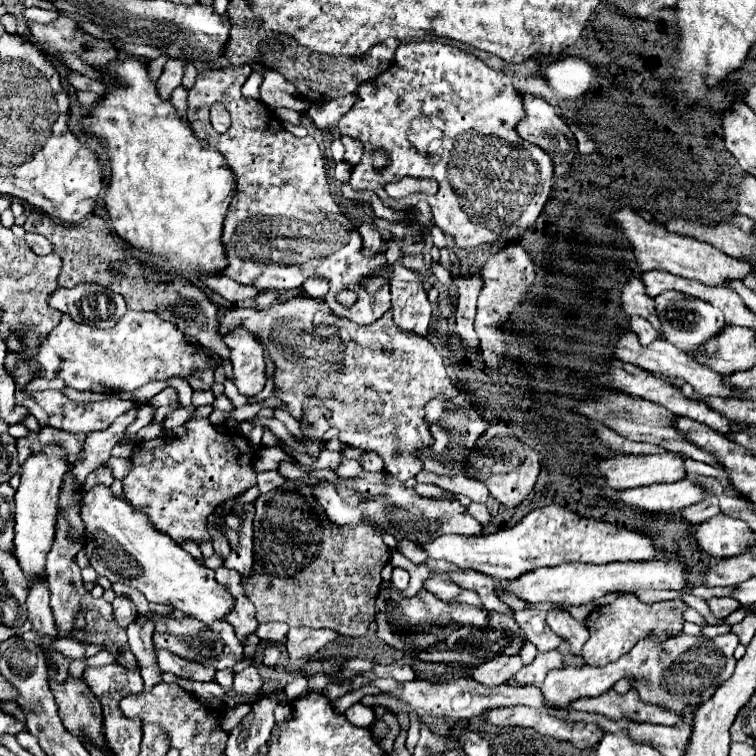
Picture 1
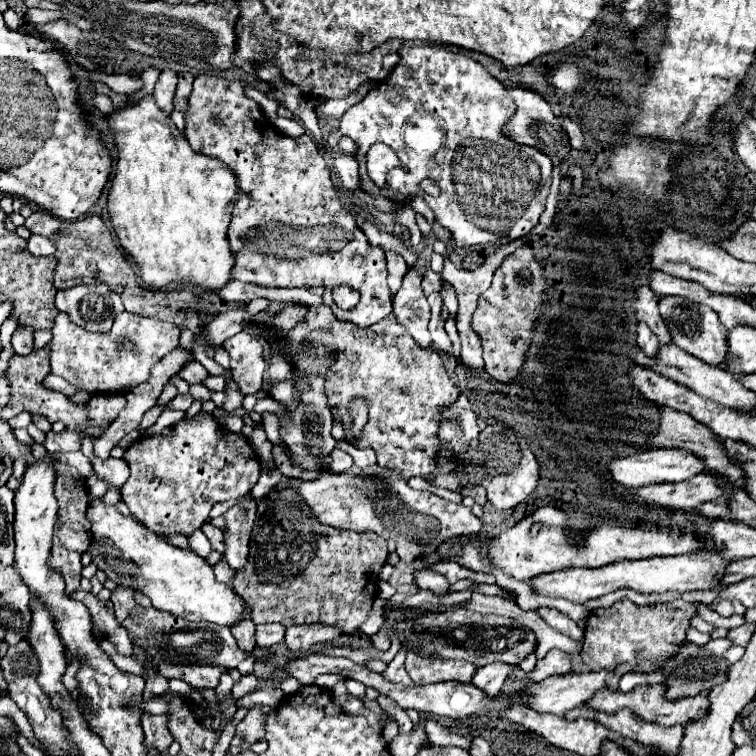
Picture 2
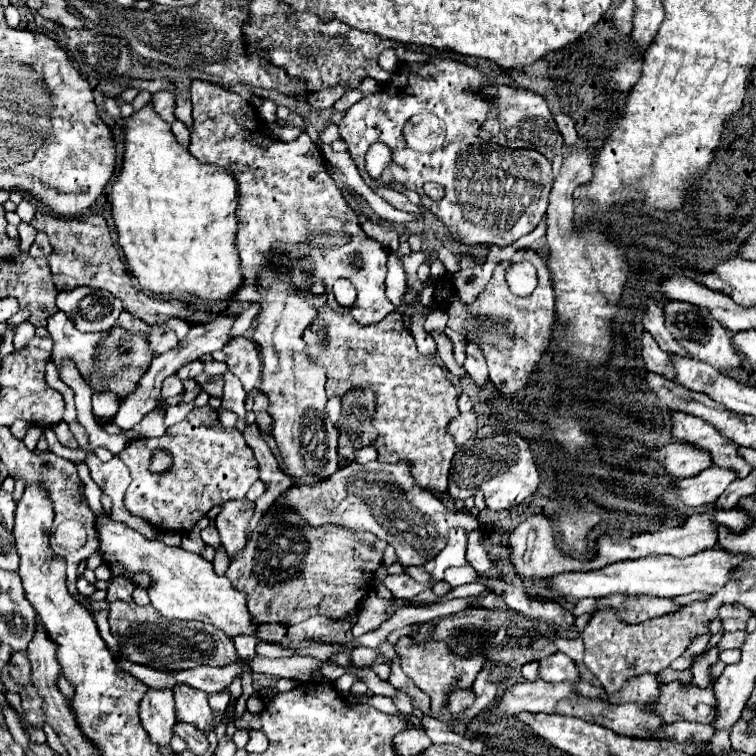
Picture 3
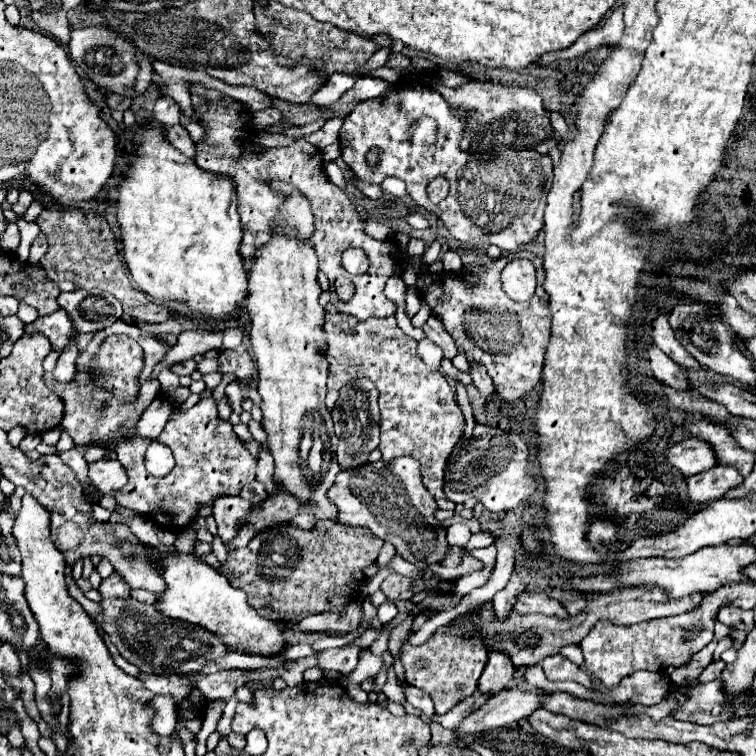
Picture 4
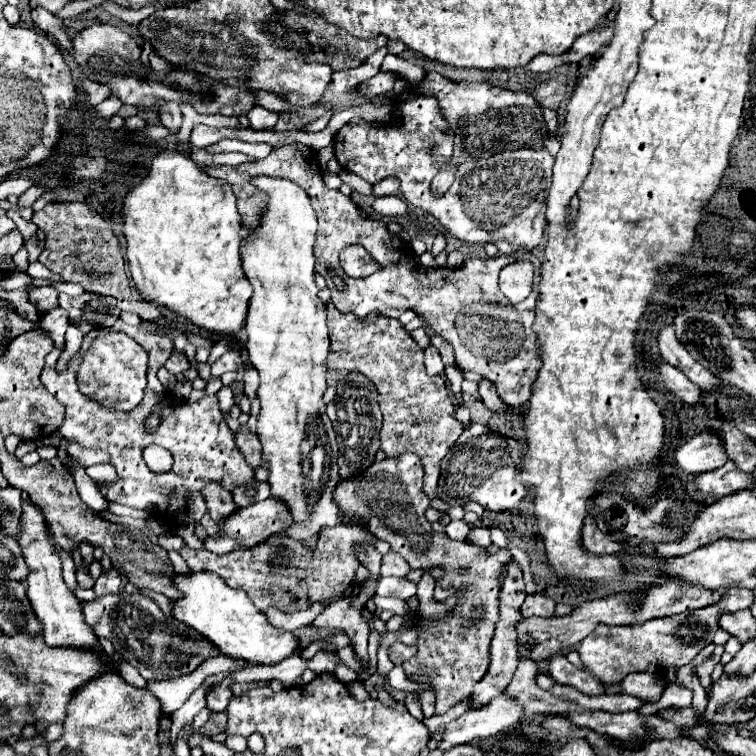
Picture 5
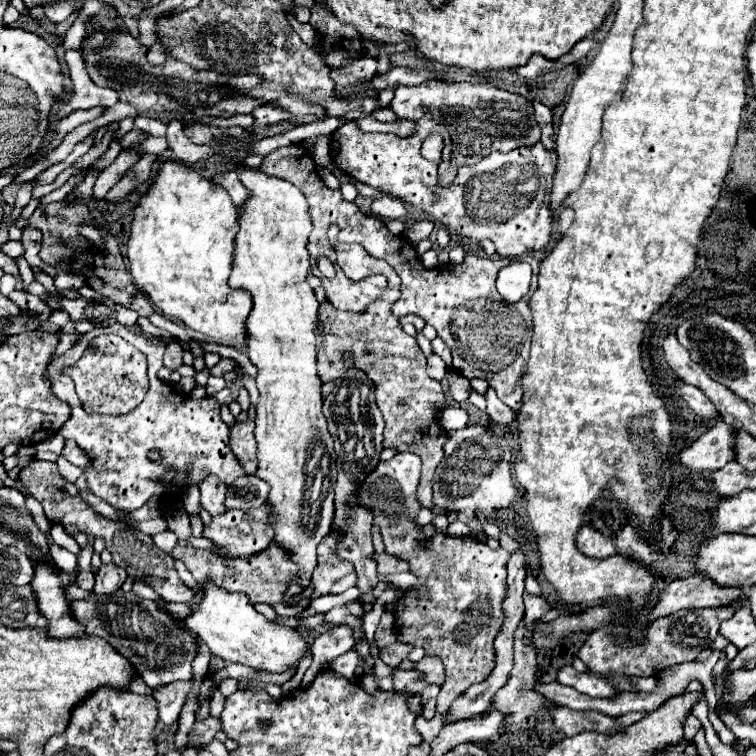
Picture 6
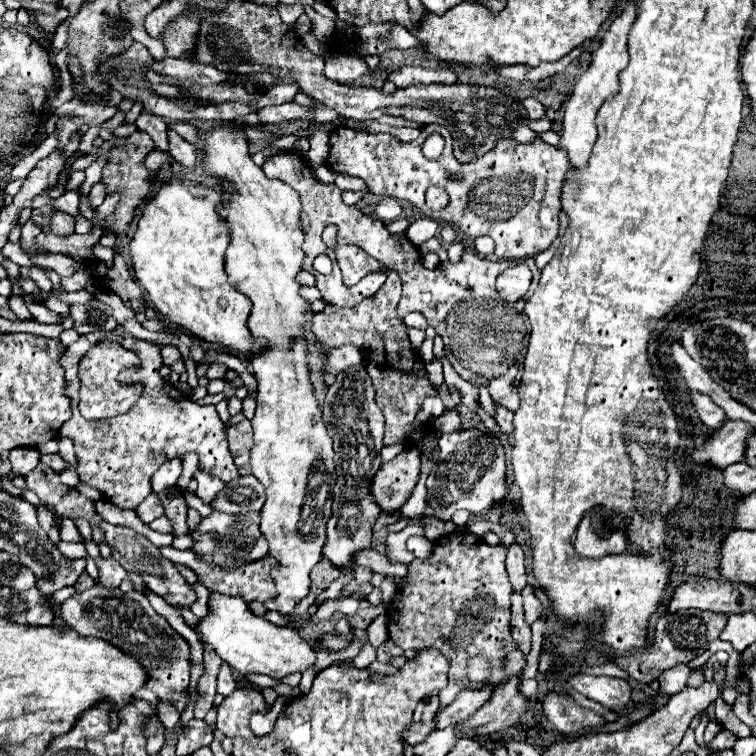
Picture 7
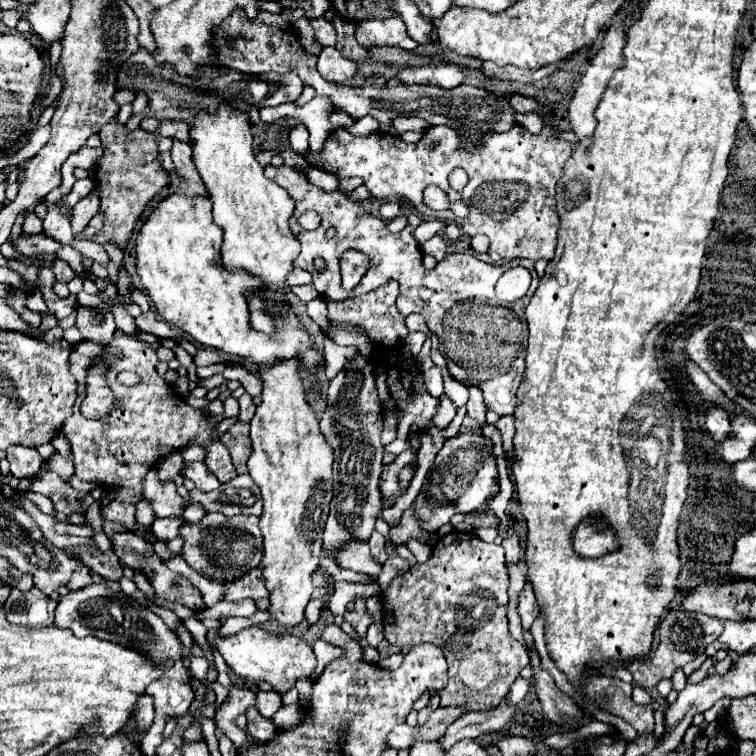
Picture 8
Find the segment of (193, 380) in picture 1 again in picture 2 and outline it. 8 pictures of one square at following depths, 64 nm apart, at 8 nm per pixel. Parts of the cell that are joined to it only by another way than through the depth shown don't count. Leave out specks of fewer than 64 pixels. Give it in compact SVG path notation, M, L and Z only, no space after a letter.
M190 362L190 364L194 364L194 366L190 366L190 370L186 372L186 366L180 370L180 376L188 382L188 384L202 384L210 374L208 374L208 370L200 364L200 362Z

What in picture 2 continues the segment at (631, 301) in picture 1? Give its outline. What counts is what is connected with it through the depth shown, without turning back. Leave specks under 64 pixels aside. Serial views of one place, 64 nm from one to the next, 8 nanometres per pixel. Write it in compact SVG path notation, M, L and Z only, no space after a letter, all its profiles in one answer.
M638 286L632 292L632 306L634 306L636 318L646 322L652 328L652 332L658 336L660 344L670 342L668 328L664 326L664 322L660 318L660 312L658 312L658 298L650 292L648 286Z

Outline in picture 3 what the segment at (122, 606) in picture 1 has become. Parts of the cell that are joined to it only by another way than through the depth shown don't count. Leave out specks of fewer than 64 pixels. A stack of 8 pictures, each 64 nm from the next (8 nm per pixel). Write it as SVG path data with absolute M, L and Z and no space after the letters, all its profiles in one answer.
M112 578L112 584L108 588L108 600L110 602L116 602L116 600L122 600L122 602L132 602L132 592L134 592L134 584L132 582L126 582L124 578L116 580Z

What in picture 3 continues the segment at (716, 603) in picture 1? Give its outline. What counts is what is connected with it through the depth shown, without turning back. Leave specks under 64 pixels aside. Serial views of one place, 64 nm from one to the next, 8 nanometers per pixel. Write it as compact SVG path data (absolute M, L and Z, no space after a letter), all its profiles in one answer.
M722 604L720 606L720 614L718 614L722 620L726 618L740 618L740 620L748 620L752 616L750 610L746 608L740 608L740 604Z

